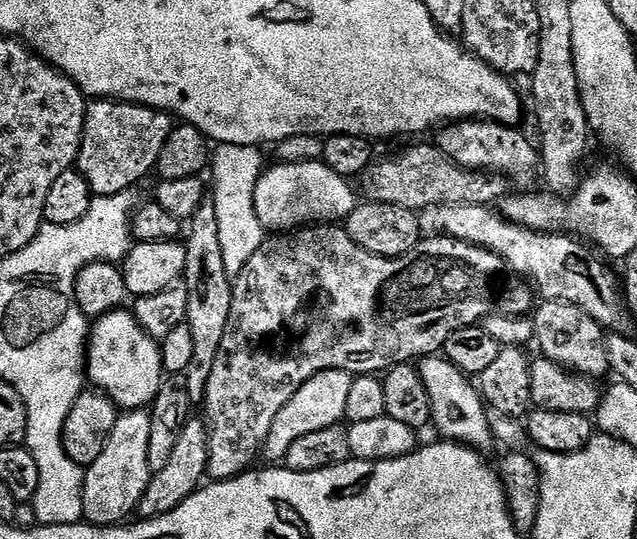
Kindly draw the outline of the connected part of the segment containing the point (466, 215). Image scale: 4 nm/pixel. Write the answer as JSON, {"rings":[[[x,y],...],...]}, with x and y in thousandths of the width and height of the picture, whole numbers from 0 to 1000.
{"rings":[[[699,380],[689,386],[688,399],[691,421],[697,427],[692,430],[702,442],[774,466],[782,477],[788,477],[788,484],[794,484],[802,508],[815,510],[834,527],[849,557],[879,555],[885,562],[900,562],[926,581],[943,603],[953,601],[954,553],[965,532],[969,538],[969,519],[965,525],[959,506],[948,497],[950,482],[934,481],[914,453],[903,451],[911,447],[896,434],[835,429],[829,421],[802,414],[771,382]]]}

